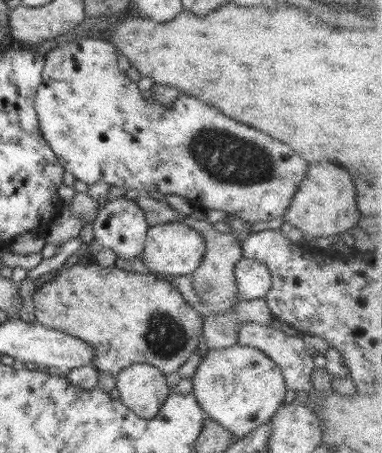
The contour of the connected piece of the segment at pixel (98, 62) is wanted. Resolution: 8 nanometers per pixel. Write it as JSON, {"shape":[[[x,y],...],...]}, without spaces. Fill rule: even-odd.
{"shape":[[[76,38],[76,43],[66,43],[62,47],[54,48],[45,55],[45,64],[41,76],[41,83],[34,99],[34,110],[42,130],[42,136],[46,139],[49,147],[53,150],[65,171],[69,171],[76,179],[92,185],[92,183],[106,183],[110,187],[122,187],[122,189],[136,189],[140,193],[146,191],[158,191],[163,195],[180,195],[190,200],[194,209],[200,208],[204,211],[220,210],[232,215],[235,218],[249,221],[255,224],[261,221],[270,221],[272,219],[283,218],[291,205],[290,201],[294,193],[298,191],[298,185],[302,183],[309,163],[296,151],[290,149],[286,143],[281,140],[272,139],[270,135],[252,129],[244,123],[238,123],[230,117],[226,117],[222,111],[216,107],[210,107],[202,103],[200,99],[188,97],[183,94],[180,99],[169,105],[158,105],[156,102],[143,98],[143,91],[138,89],[137,83],[129,79],[127,75],[118,67],[118,48],[108,40],[94,38]]]}

